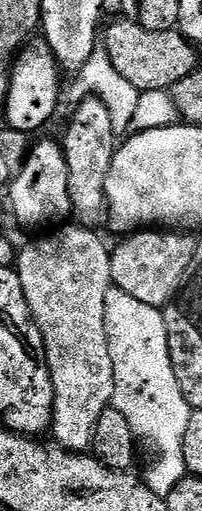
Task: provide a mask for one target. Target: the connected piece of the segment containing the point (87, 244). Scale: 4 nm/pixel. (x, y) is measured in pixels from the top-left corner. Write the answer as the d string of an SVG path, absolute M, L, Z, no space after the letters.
M59 227L54 230L59 232L32 241L19 256L17 253L16 271L26 305L42 335L54 387L53 439L67 452L82 454L93 445L96 422L114 398L114 371L104 326L104 302L112 287L111 249L94 233L97 231L73 227Z

